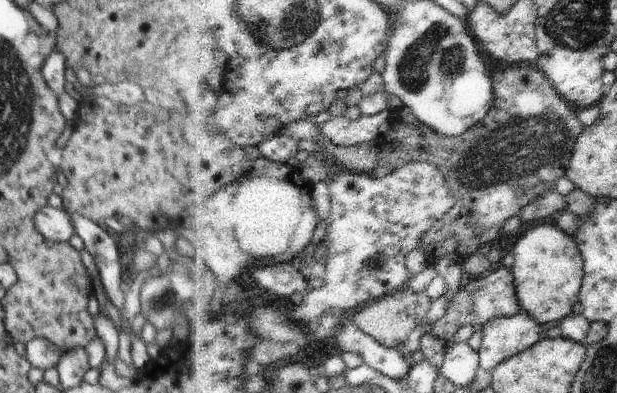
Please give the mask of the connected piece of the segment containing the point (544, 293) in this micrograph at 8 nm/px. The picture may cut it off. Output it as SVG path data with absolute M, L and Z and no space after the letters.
M544 224L524 231L513 250L513 271L523 310L539 320L540 324L567 319L574 312L574 306L581 301L587 275L577 237L568 236L568 232L558 226Z

